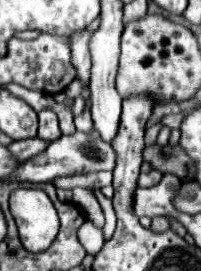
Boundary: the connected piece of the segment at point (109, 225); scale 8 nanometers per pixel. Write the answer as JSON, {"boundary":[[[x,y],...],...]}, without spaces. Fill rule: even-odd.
{"boundary":[[[99,189],[95,191],[95,197],[103,209],[103,214],[105,217],[105,225],[103,227],[103,233],[105,235],[105,241],[111,239],[117,223],[117,217],[113,205],[111,205],[111,199],[107,199]]]}

